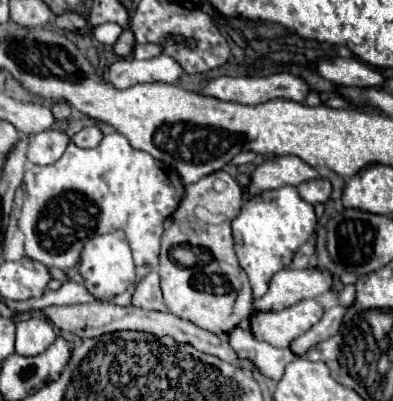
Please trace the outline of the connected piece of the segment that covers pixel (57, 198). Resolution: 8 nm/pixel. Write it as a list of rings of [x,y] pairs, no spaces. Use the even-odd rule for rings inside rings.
[[[121,133],[105,135],[99,147],[81,149],[69,143],[63,157],[51,165],[33,165],[23,179],[25,203],[21,207],[19,229],[25,235],[25,253],[33,261],[41,261],[47,267],[71,269],[81,261],[81,251],[85,241],[93,235],[107,235],[113,231],[123,231],[129,239],[135,265],[157,267],[159,263],[159,243],[163,235],[163,221],[173,215],[183,199],[183,183],[169,165],[161,165],[149,153],[137,151],[129,145],[127,137]]]

